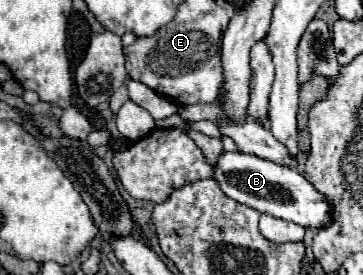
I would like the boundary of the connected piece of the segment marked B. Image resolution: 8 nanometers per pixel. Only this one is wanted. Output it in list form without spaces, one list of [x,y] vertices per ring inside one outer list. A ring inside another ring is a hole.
[[[224,153],[214,169],[214,179],[220,181],[224,193],[228,193],[234,201],[254,207],[260,213],[270,213],[278,219],[292,221],[300,227],[324,229],[332,225],[332,203],[296,169],[288,169],[286,165],[276,165],[246,153]]]

